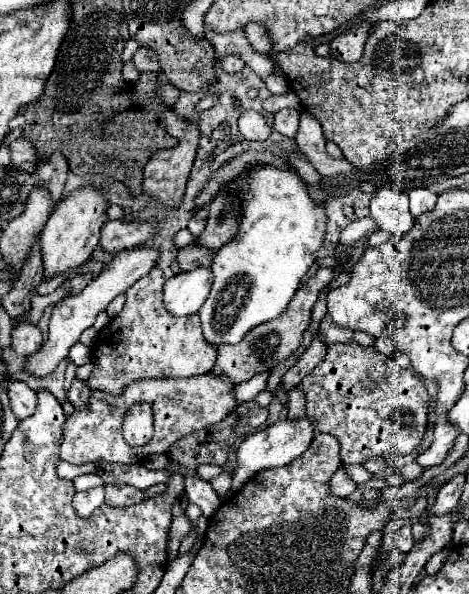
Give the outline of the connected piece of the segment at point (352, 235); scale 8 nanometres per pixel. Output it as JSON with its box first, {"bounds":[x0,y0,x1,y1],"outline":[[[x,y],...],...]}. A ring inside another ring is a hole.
{"bounds":[339,217,379,255],"outline":[[[363,217],[363,219],[357,219],[355,223],[351,223],[345,231],[341,231],[341,239],[339,241],[343,243],[343,247],[345,247],[347,255],[349,255],[349,247],[353,243],[371,237],[377,231],[379,231],[379,225],[375,223],[375,219],[373,217]]]}

